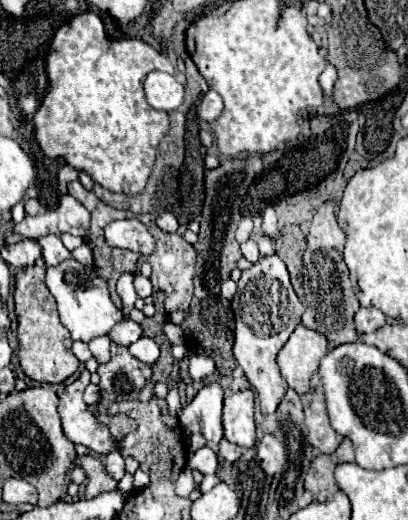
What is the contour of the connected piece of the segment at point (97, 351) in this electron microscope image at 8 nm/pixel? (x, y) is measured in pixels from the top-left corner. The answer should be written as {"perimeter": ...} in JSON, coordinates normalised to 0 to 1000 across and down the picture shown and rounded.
{"perimeter":[[[260,646],[225,650],[225,658],[221,658],[221,673],[225,673],[230,688],[240,692],[240,700],[255,700],[255,696],[265,696],[265,688],[270,688],[270,662],[265,662]]]}

